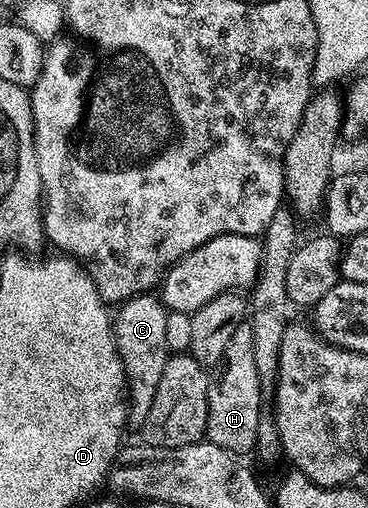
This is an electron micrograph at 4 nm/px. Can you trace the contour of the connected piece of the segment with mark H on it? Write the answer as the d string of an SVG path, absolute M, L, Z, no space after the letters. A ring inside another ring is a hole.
M245 321L236 329L233 337L229 337L229 345L225 345L223 361L217 374L219 376L210 380L207 389L209 413L205 439L208 443L221 445L221 449L243 457L246 451L251 453L256 450L259 419L265 404L253 357L253 329L250 322Z

